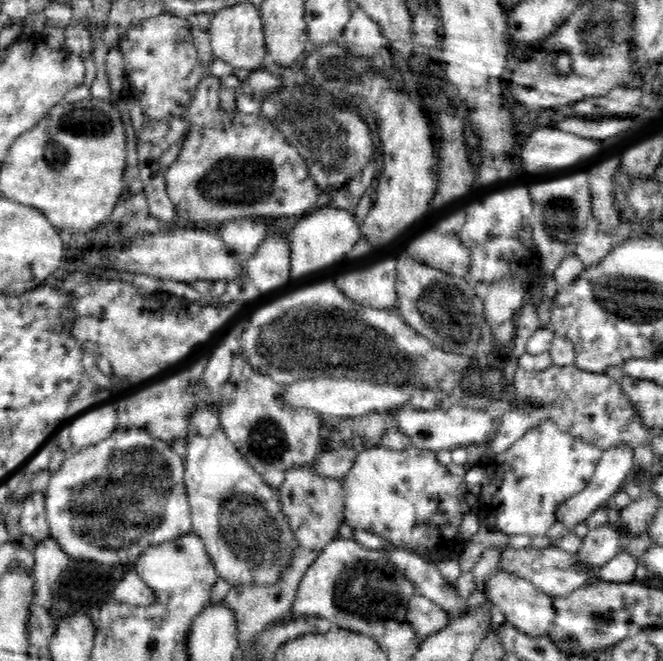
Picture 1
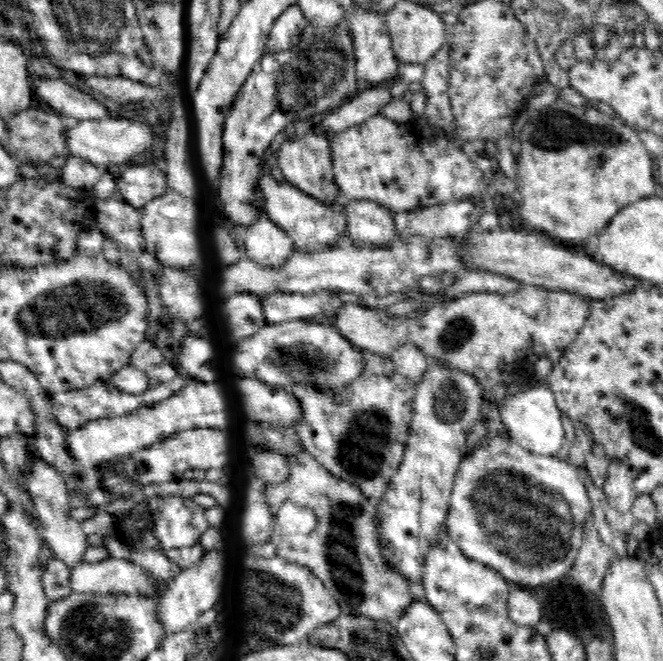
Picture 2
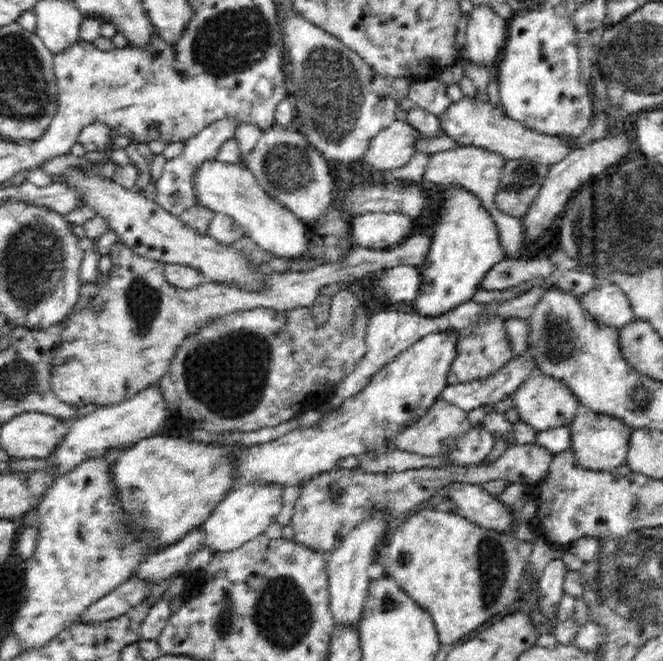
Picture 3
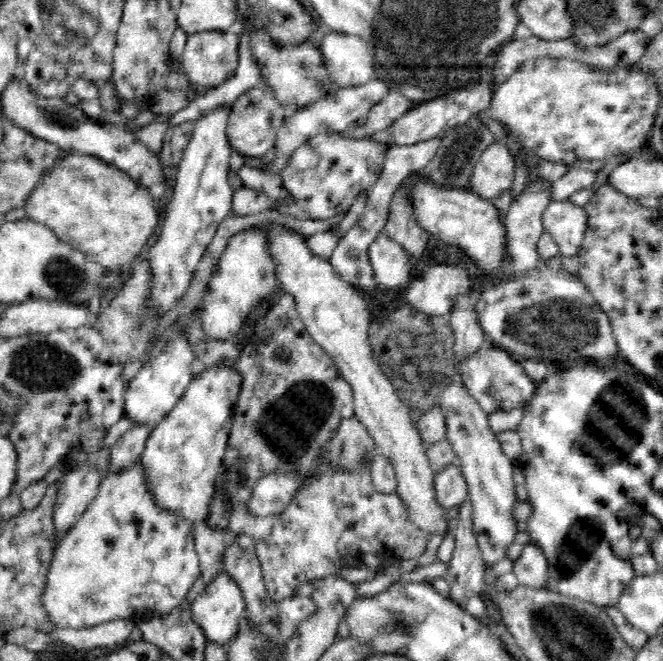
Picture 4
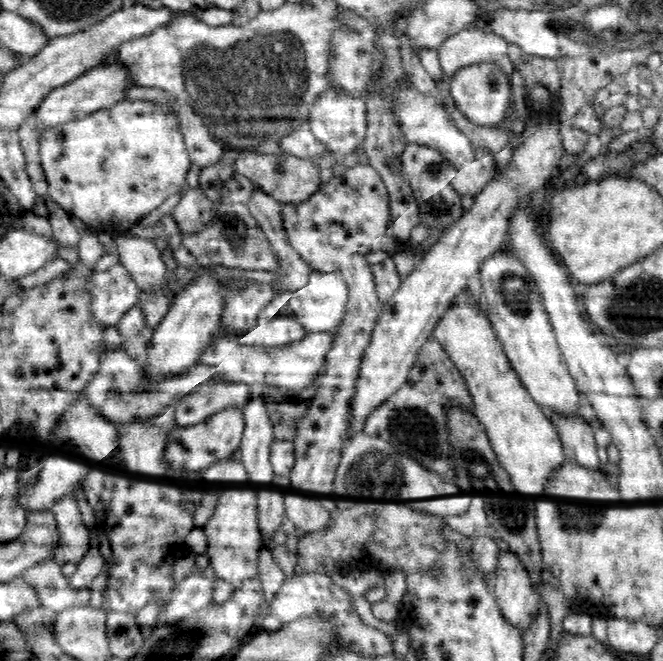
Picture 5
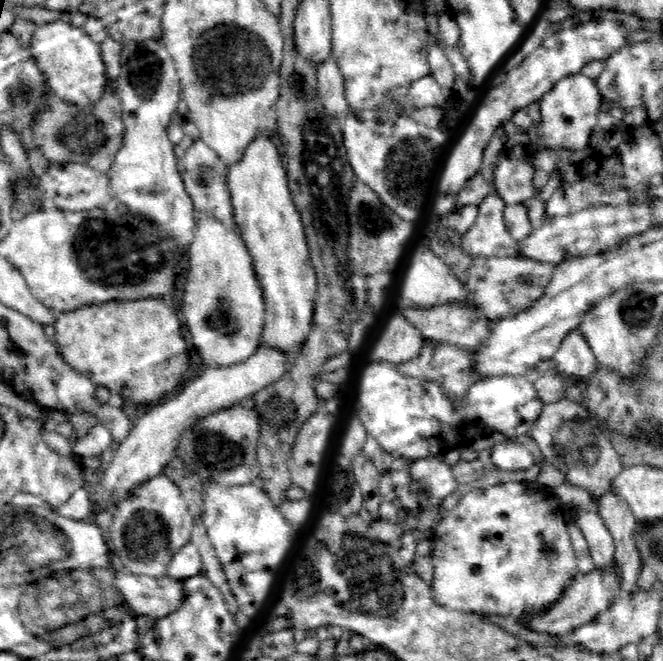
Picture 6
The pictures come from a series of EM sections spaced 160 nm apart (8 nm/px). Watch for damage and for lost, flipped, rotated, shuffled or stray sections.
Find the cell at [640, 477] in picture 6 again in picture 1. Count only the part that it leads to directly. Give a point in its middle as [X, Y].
[547, 154]

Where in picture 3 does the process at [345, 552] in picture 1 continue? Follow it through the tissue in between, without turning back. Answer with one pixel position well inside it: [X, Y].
[37, 260]

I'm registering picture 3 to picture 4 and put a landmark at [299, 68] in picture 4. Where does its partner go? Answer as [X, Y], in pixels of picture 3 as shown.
[582, 358]

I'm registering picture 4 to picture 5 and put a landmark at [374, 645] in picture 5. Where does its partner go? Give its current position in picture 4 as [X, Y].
[364, 636]

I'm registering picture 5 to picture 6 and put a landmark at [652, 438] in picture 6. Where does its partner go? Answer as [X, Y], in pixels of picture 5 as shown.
[13, 324]

